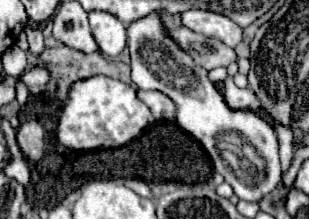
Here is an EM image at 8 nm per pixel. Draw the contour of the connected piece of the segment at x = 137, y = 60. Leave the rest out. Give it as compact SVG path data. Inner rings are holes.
M148 16L128 26L128 48L132 56L132 82L140 90L158 90L174 100L174 104L178 106L178 114L176 114L178 126L186 130L188 134L192 134L206 148L206 152L210 154L214 162L216 172L224 176L224 180L232 186L234 194L240 200L260 202L266 194L270 194L280 184L282 170L280 170L280 160L278 160L278 138L274 134L274 128L256 112L232 110L226 104L220 90L208 80L206 70L200 68L198 64L192 64L192 58L186 52L180 52L180 48L176 48L176 44L172 44L172 40L164 36L164 24L160 22L158 16ZM226 132L240 134L266 160L266 178L260 184L256 186L242 184L232 172L232 168L220 158L216 144L218 144L218 136Z

